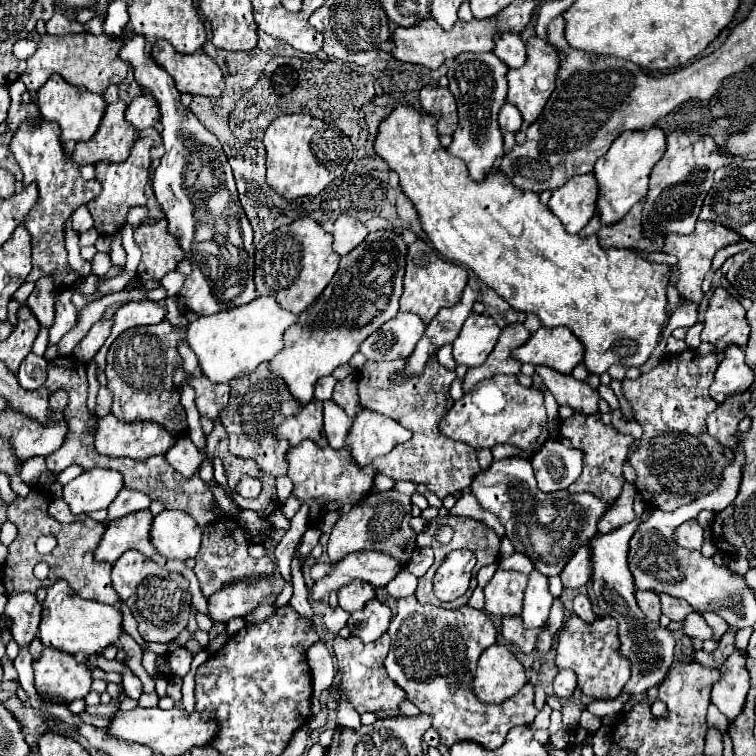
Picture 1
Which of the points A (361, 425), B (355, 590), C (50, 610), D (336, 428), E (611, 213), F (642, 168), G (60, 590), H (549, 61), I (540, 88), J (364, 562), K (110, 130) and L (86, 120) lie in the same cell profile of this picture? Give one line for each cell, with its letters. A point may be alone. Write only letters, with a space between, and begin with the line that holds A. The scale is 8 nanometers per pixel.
A
B
C G
D
E F
H I
J
K
L

